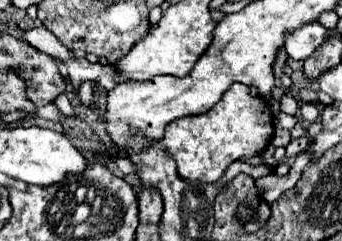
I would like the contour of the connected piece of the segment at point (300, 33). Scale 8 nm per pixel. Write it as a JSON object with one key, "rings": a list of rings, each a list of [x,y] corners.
{"rings":[[[308,22],[302,28],[296,28],[294,32],[284,36],[284,50],[294,60],[306,60],[318,44],[326,38],[326,28],[322,28],[320,22]]]}

